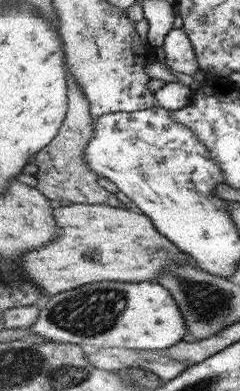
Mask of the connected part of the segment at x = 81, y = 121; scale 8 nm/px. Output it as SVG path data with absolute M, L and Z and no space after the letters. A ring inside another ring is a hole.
M72 73L69 74L69 112L66 122L60 129L55 141L52 141L46 149L38 154L38 166L40 170L39 190L48 198L59 200L64 203L90 204L90 205L112 205L118 208L134 208L133 204L125 204L124 200L118 199L116 193L108 191L103 186L100 177L95 170L91 169L90 162L87 161L87 148L91 145L92 138L95 137L95 119L92 114L92 102L88 95L78 86L78 80Z

